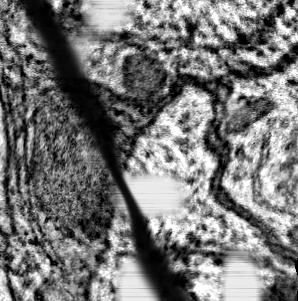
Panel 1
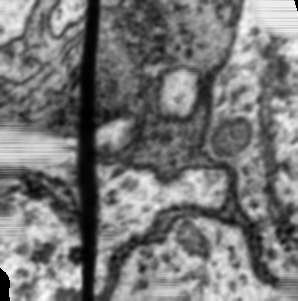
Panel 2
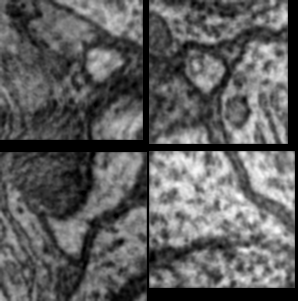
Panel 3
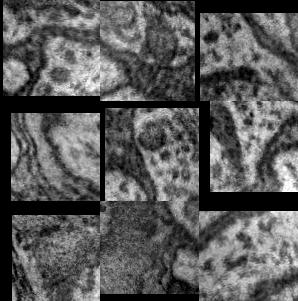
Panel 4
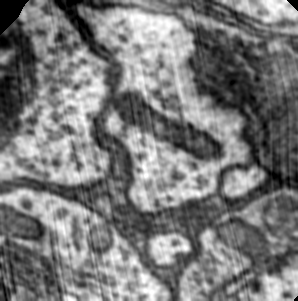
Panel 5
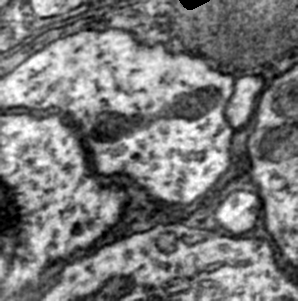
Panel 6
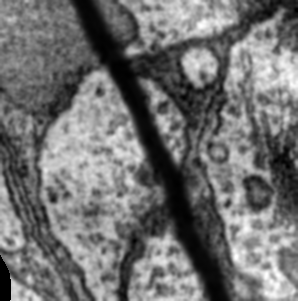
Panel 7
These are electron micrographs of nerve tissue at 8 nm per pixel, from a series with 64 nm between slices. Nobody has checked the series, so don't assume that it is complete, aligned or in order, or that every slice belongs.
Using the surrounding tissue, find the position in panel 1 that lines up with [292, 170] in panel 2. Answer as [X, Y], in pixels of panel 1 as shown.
[196, 19]

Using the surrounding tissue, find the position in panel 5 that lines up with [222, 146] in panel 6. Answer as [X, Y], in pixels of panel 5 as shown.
[202, 199]

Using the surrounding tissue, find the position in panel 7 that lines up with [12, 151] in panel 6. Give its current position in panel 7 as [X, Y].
[169, 273]

